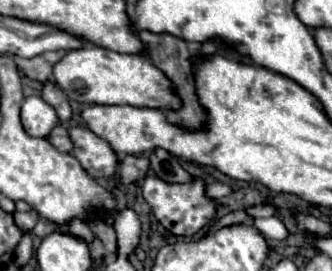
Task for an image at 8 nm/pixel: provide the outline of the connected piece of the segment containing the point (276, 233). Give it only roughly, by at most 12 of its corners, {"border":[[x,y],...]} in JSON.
{"border":[[278,217],[250,219],[250,225],[270,239],[286,239]]}

